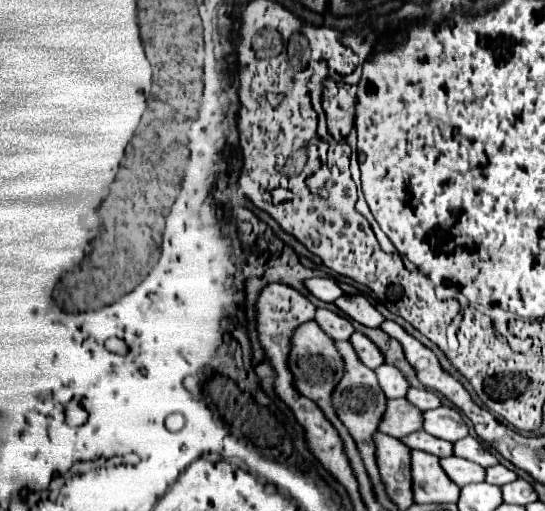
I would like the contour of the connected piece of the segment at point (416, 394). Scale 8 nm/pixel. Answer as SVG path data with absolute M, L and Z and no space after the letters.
M408 388L406 396L404 396L410 404L414 404L418 410L432 410L432 408L438 408L442 406L440 404L440 398L430 392L430 390L424 390L424 388Z

